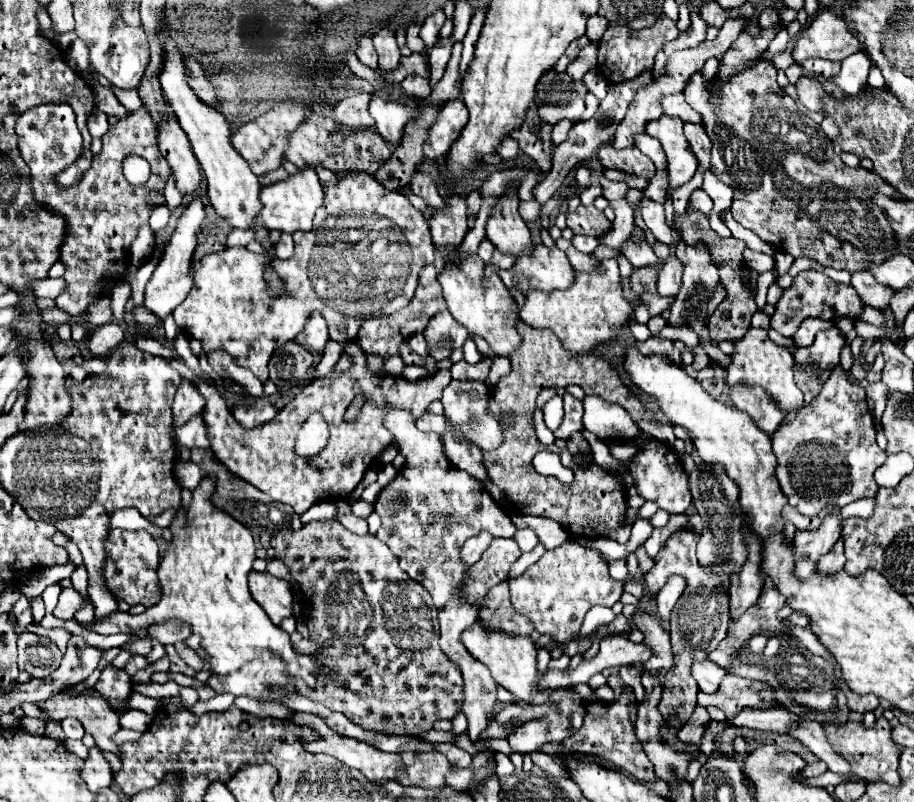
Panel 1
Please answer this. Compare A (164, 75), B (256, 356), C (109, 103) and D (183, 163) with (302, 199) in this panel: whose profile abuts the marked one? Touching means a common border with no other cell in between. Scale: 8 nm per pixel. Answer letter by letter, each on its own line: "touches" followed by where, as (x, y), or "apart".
A: touches (260, 204)
B: touches (302, 231)
C: apart
D: apart

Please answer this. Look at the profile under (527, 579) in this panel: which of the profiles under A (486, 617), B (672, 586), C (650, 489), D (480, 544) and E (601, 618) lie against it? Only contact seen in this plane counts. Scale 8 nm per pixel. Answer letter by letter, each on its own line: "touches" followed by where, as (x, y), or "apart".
A: touches (516, 609)
B: apart
C: apart
D: apart
E: touches (587, 612)

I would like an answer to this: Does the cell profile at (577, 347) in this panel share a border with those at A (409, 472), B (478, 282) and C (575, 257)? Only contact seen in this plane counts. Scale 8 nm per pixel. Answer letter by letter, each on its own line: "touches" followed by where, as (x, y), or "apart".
A: apart
B: touches (519, 315)
C: touches (589, 271)

